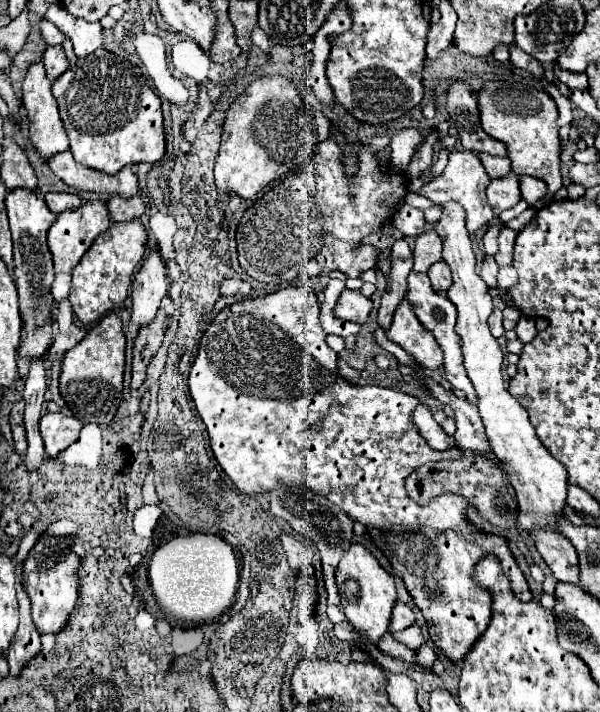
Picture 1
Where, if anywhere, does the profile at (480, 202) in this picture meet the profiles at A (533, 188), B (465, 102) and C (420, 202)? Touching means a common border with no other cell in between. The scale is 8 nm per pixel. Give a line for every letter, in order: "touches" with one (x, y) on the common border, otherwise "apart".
A: apart
B: touches (471, 151)
C: touches (428, 198)

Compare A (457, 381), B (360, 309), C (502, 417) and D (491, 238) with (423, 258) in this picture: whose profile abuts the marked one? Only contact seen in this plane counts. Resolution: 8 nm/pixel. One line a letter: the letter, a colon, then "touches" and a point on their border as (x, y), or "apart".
A: touches (419, 271)
B: apart
C: touches (441, 241)
D: apart

